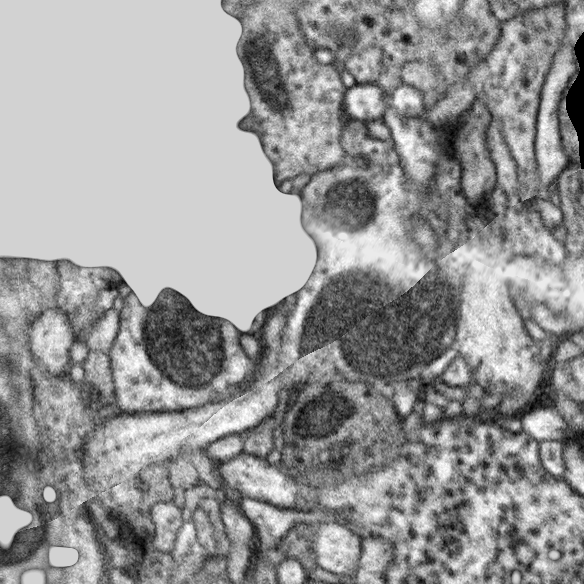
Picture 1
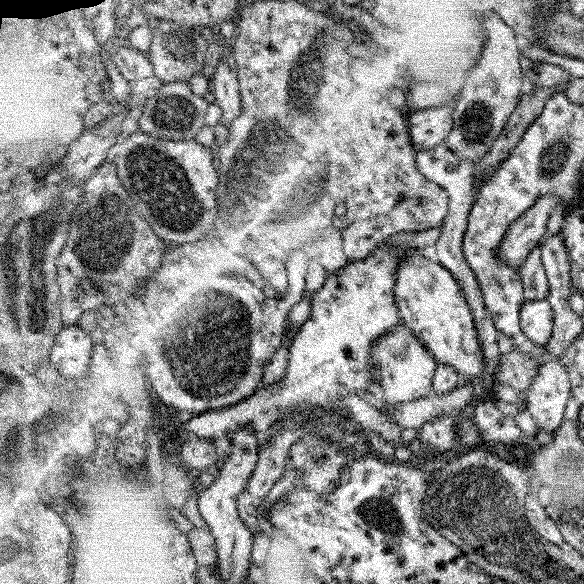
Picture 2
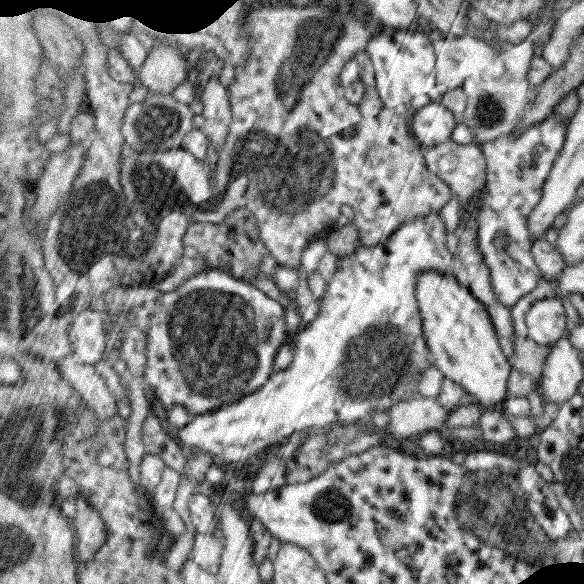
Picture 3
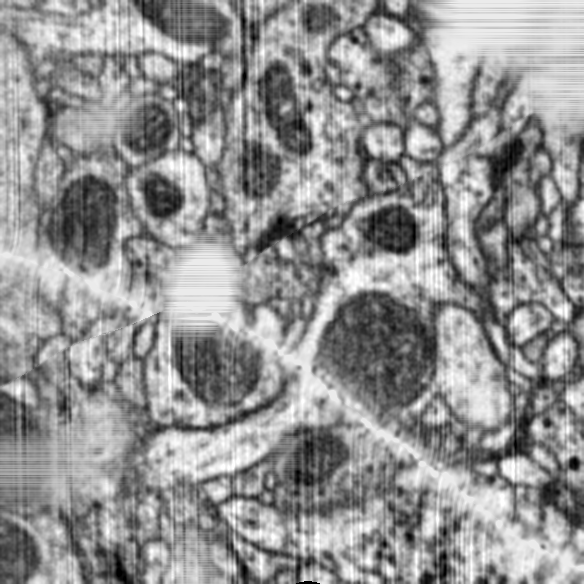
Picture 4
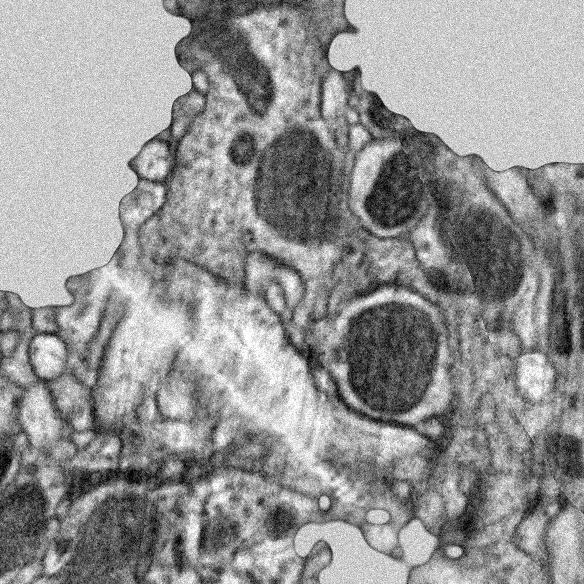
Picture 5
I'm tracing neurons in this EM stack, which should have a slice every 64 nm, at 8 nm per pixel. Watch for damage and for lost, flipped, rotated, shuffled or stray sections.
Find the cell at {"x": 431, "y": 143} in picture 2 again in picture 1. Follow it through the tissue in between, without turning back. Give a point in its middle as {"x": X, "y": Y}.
{"x": 365, "y": 102}

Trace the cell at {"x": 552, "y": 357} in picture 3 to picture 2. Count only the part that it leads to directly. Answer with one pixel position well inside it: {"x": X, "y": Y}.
{"x": 546, "y": 400}

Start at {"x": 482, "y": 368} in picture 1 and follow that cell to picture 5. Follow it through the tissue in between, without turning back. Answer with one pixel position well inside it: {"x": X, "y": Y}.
{"x": 141, "y": 349}

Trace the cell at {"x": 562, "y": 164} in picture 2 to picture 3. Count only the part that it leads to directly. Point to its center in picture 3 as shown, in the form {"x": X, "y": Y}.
{"x": 518, "y": 165}

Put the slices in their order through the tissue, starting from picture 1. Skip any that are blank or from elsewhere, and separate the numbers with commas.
1, 4, 3, 5, 2

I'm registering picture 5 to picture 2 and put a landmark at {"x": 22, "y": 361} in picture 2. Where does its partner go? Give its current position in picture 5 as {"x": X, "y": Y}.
{"x": 581, "y": 378}

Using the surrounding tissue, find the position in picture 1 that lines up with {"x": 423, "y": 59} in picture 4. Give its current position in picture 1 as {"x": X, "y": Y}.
{"x": 403, "y": 18}

